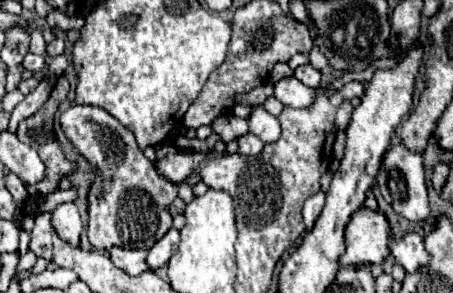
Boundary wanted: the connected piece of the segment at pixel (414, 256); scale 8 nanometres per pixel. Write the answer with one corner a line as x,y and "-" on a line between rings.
406,233
400,241
392,241
390,251
408,273
414,273
418,267
426,265
430,255
424,249
424,241
418,233

